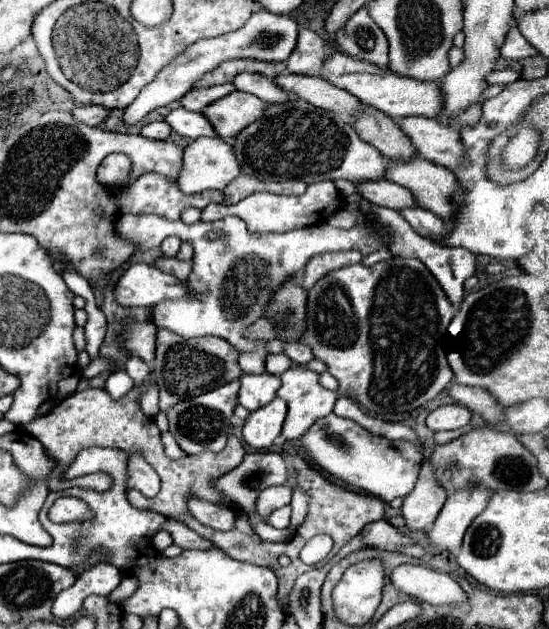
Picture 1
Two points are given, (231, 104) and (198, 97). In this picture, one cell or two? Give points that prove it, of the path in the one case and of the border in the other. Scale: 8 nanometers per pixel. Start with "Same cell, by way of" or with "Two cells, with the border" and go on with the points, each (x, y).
Two cells, with the border (201, 112), (204, 107), (235, 92), (235, 90)

